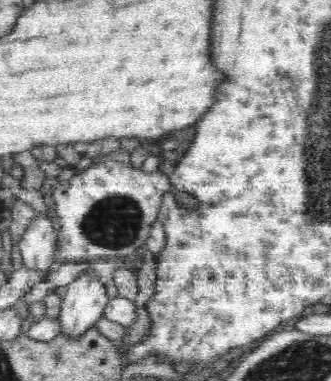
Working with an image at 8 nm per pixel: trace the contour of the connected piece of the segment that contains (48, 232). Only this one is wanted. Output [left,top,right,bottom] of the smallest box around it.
[19,213,58,272]

